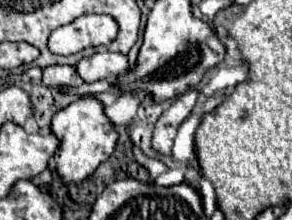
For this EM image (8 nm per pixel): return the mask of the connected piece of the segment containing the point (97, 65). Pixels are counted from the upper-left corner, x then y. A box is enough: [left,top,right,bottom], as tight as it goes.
[76,51,128,83]

